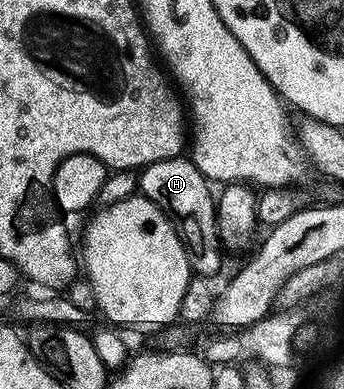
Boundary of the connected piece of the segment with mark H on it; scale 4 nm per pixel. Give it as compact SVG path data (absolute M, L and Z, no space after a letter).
M183 154L148 164L137 176L138 191L171 219L193 261L194 271L203 278L210 278L218 270L221 250L218 226L215 224L217 200L213 194L211 197L210 187L212 185L194 161Z

